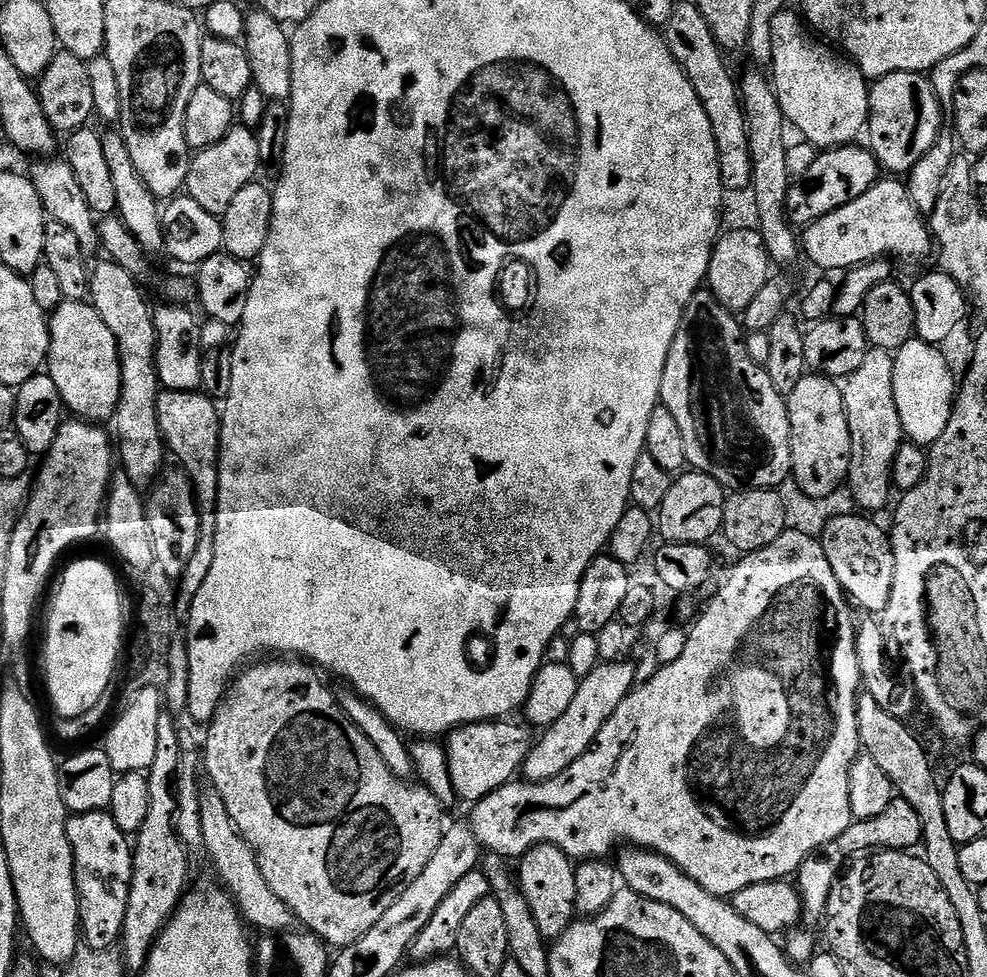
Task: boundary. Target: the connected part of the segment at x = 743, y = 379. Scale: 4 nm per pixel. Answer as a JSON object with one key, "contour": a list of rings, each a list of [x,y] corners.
{"contour":[[[701,290],[694,294],[694,298],[690,298],[690,302],[686,306],[686,314],[682,314],[682,322],[678,326],[678,334],[674,338],[674,342],[670,346],[670,354],[666,358],[666,370],[662,370],[662,386],[660,387],[660,404],[670,410],[670,414],[674,414],[674,418],[678,421],[678,427],[682,430],[682,438],[686,445],[686,458],[689,465],[697,472],[705,472],[710,478],[714,478],[726,490],[747,490],[750,488],[771,488],[779,489],[779,484],[789,483],[792,474],[792,450],[791,447],[784,448],[768,448],[776,440],[775,428],[783,429],[786,424],[786,400],[768,377],[767,370],[764,366],[755,364],[748,356],[748,346],[746,343],[746,332],[742,327],[741,321],[730,311],[726,310],[726,306],[722,306],[722,302],[718,302],[718,298],[714,298],[714,294],[707,290]]]}

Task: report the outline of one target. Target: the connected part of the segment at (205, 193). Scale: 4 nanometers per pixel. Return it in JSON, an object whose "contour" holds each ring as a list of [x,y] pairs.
{"contour":[[[234,126],[222,138],[222,142],[214,142],[214,146],[199,149],[192,157],[192,165],[188,171],[186,195],[194,198],[202,210],[210,210],[210,214],[223,217],[230,210],[230,202],[238,195],[242,186],[253,183],[262,169],[259,156],[259,144],[256,132],[251,128]]]}

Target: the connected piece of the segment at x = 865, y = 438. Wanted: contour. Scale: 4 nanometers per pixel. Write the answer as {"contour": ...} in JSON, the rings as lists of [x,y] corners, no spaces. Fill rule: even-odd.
{"contour":[[[872,348],[866,354],[862,366],[854,370],[852,376],[847,377],[843,385],[844,405],[850,426],[850,442],[852,443],[852,461],[848,467],[847,487],[852,487],[852,496],[865,508],[868,514],[876,514],[879,508],[888,504],[888,495],[894,492],[892,482],[892,463],[898,454],[900,445],[905,443],[906,437],[902,430],[902,422],[898,418],[898,406],[894,402],[894,356],[885,348]]]}

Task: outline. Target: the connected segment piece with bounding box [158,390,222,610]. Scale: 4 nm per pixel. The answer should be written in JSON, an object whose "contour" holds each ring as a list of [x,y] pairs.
{"contour":[[[161,391],[158,398],[158,426],[162,430],[164,447],[180,459],[179,467],[192,479],[192,491],[196,494],[196,503],[200,510],[200,541],[198,550],[190,558],[186,570],[178,577],[178,604],[181,609],[187,610],[192,605],[193,598],[202,590],[202,582],[210,574],[210,565],[214,562],[214,534],[216,530],[216,499],[218,498],[218,474],[220,473],[220,417],[221,409],[217,401],[213,400],[203,391],[195,392],[169,392]]]}

